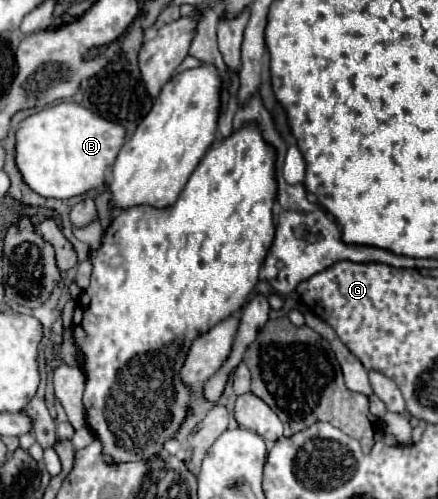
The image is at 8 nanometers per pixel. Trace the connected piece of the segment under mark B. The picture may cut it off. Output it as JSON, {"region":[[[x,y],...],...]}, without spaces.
{"region":[[[78,103],[50,105],[20,121],[16,131],[16,167],[34,193],[70,199],[104,183],[106,169],[114,163],[124,135],[122,125],[106,121]]]}

